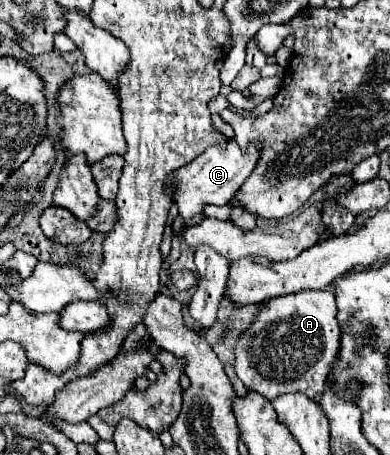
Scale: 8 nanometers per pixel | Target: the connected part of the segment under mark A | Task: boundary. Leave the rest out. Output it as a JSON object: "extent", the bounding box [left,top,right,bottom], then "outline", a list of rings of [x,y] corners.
{"extent":[235,290,341,398],"outline":[[[305,290],[261,304],[257,318],[235,344],[235,374],[265,398],[301,392],[309,398],[323,394],[327,374],[339,356],[341,326],[331,290]]]}

